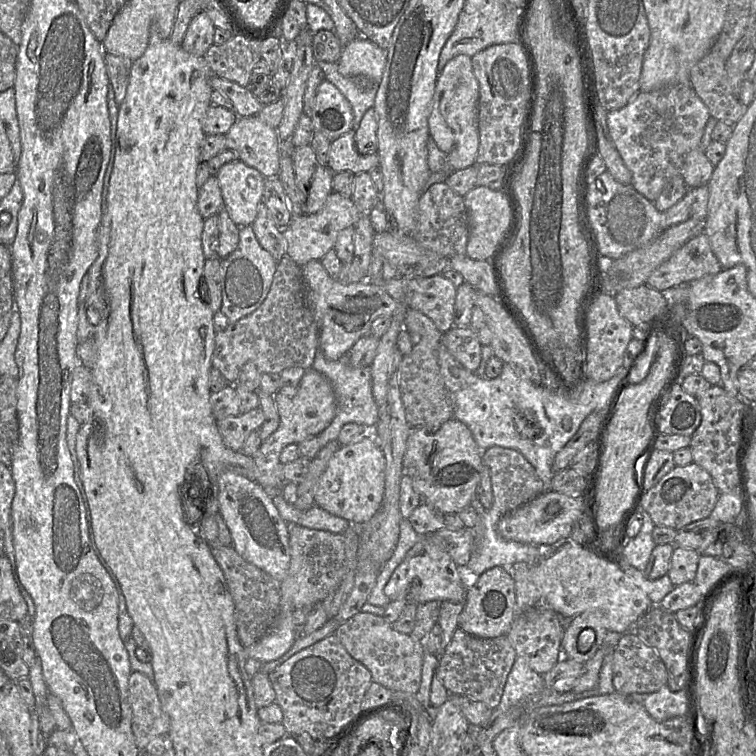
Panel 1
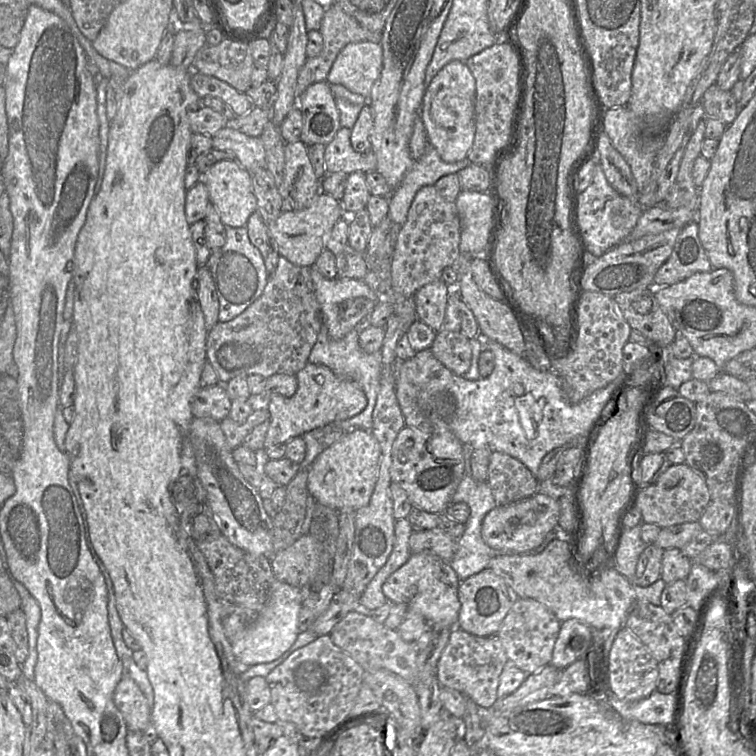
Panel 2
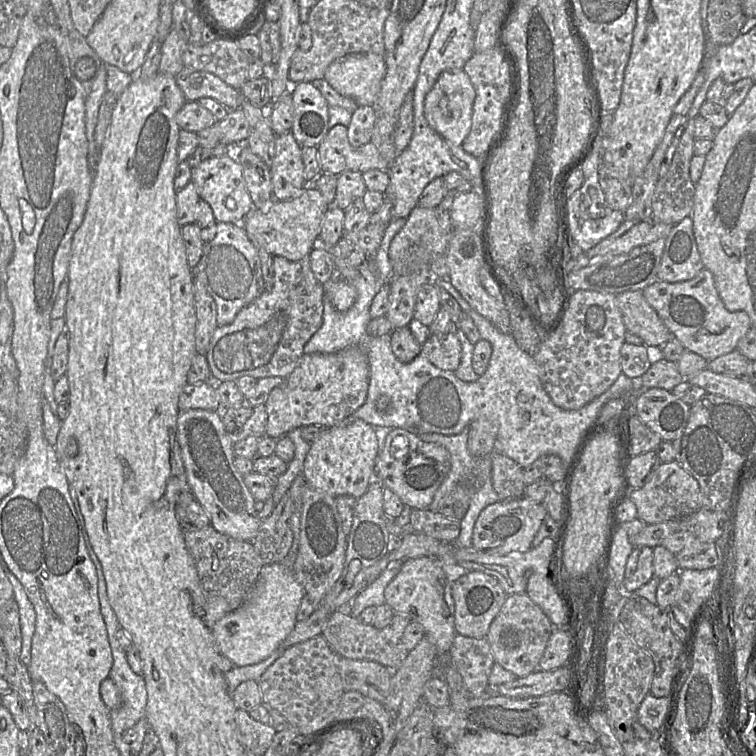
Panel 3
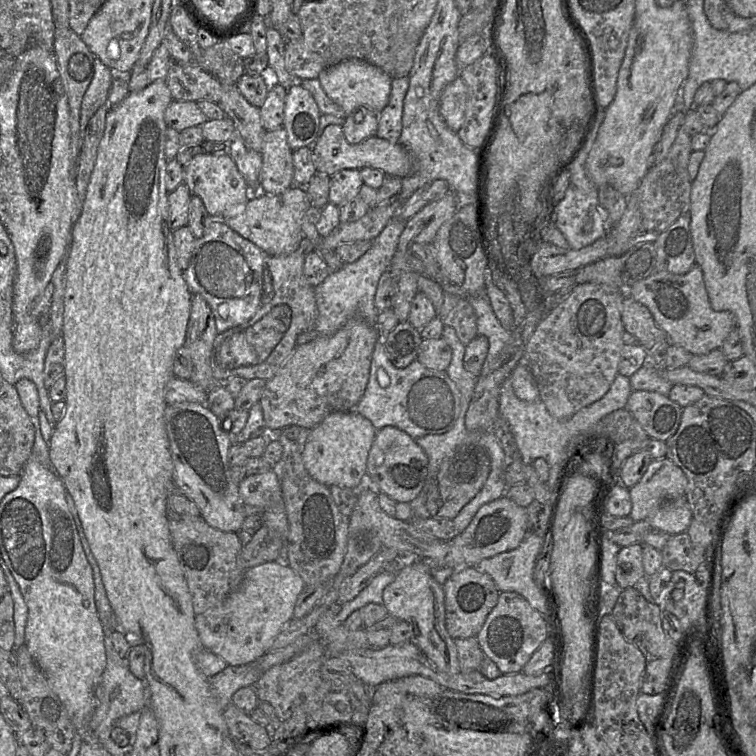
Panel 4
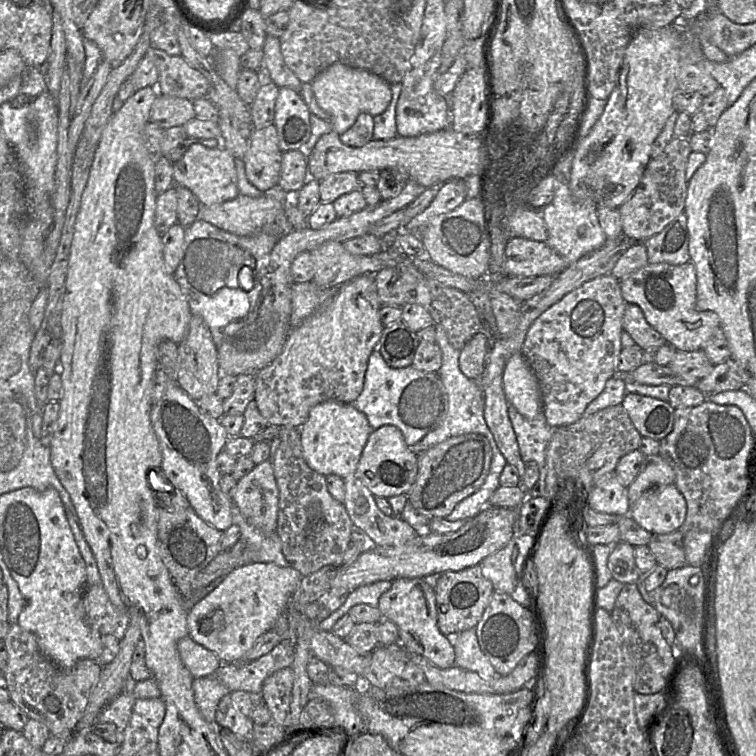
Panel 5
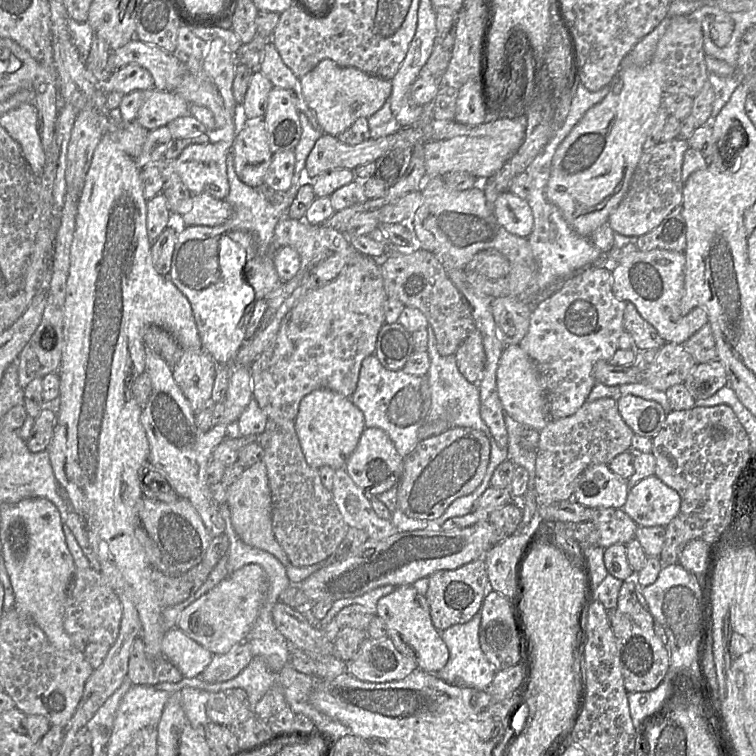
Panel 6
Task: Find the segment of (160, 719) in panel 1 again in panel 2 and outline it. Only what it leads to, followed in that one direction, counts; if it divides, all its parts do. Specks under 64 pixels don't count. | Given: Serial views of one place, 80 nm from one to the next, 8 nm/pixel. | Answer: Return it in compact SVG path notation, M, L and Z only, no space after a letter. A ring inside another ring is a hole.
M122 678L116 686L113 699L116 707L122 713L129 731L153 731L151 706L134 680Z

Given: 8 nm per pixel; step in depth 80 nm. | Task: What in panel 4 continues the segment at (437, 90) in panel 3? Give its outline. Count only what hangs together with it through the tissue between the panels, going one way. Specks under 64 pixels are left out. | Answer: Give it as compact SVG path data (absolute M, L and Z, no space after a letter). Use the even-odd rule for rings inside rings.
M457 76L441 92L439 113L447 126L455 133L464 122L467 99L468 88L460 76Z

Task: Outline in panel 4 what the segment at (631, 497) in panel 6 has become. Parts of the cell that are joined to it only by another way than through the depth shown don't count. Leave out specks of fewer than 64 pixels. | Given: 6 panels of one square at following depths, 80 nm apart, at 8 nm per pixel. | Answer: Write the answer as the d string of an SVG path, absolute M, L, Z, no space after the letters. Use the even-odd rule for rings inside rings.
M686 497L669 500L661 505L648 519L650 528L670 535L687 532L693 514Z

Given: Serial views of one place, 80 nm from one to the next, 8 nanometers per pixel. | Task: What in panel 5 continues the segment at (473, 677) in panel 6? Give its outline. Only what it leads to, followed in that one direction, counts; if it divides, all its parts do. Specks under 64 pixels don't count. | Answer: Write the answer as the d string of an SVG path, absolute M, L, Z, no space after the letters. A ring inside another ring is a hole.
M476 628L468 629L451 637L455 652L455 666L476 672L482 679L490 681L498 674L490 660L481 650Z

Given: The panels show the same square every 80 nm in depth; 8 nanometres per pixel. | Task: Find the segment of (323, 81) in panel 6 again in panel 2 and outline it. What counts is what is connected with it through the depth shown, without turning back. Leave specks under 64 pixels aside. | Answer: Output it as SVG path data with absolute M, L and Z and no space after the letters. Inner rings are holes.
M371 41L347 44L338 54L327 76L327 82L340 84L369 100L372 87L383 68L381 43Z

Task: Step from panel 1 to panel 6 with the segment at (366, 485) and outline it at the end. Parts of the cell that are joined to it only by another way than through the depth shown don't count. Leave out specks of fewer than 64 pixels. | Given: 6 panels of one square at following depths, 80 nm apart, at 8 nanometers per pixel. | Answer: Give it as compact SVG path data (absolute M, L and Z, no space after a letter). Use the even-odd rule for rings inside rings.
M316 389L303 397L294 425L307 463L314 469L329 466L334 470L344 469L366 428L362 411L349 398L328 389Z

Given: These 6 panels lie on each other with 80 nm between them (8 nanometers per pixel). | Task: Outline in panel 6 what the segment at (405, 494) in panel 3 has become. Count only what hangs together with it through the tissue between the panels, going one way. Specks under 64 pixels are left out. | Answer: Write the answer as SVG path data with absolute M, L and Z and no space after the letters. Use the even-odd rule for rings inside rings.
M365 428L355 450L347 459L344 470L370 499L396 487L402 475L403 460L385 431L379 428Z

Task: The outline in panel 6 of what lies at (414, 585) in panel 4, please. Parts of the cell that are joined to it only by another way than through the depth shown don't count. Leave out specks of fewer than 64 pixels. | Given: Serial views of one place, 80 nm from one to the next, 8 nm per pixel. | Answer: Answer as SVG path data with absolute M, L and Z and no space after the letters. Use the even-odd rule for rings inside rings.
M412 585L398 586L393 592L380 598L376 605L376 616L383 620L388 638L395 648L411 658L418 669L436 673L447 664L449 650L439 631L433 626L427 600Z

